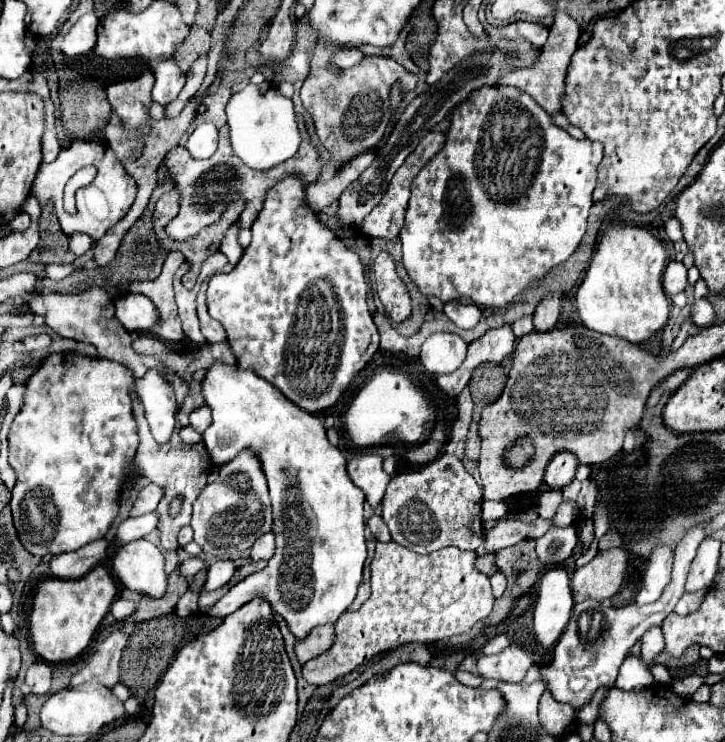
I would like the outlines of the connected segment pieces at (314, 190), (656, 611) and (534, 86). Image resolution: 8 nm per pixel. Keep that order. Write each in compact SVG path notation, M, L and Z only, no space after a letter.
M374 151L362 153L354 161L346 163L328 183L312 183L312 185L308 185L306 187L306 201L312 207L312 211L318 211L318 209L338 201L340 195L344 193L344 189L352 181L356 181L364 173L364 169L368 169L368 165L372 165L374 157L376 157Z
M704 523L692 527L686 537L678 543L676 551L674 551L674 569L672 569L672 581L668 583L668 587L664 589L662 597L652 603L652 605L644 605L644 607L636 607L636 605L626 605L626 607L610 607L610 609L604 609L600 605L596 605L594 611L602 613L604 615L604 629L600 633L600 637L586 645L584 639L578 635L578 617L582 615L582 611L586 613L588 609L588 603L596 603L596 601L584 601L584 607L582 603L578 603L572 611L572 619L566 627L566 631L562 633L556 649L554 649L554 659L548 667L542 669L542 677L544 681L548 683L548 689L550 693L554 695L556 701L562 701L562 703L568 703L572 705L576 711L582 709L584 705L588 705L594 697L594 693L600 689L600 687L612 687L616 677L618 677L618 669L626 657L626 653L630 651L630 647L642 639L642 635L650 629L650 627L656 627L656 625L662 625L664 617L674 609L676 601L684 595L684 583L686 583L686 575L688 575L688 569L690 569L690 563L696 555L696 549L698 545L702 543L704 539L704 531L702 531Z
M556 13L554 25L550 27L548 43L542 47L538 63L534 63L530 67L512 69L510 73L498 77L494 85L512 85L512 87L520 89L522 93L528 93L548 113L560 113L560 97L562 97L562 91L564 91L564 75L566 75L564 69L566 69L566 63L570 61L570 55L576 51L574 41L578 41L578 37L580 37L578 23L566 13Z

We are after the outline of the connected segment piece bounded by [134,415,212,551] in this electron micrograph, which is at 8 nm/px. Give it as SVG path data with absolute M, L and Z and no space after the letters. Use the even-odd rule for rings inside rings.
M134 415L134 419L138 423L138 437L140 437L140 445L138 445L138 451L136 451L136 457L134 457L134 465L136 465L136 469L140 471L142 477L146 477L148 481L152 481L152 483L156 483L156 485L160 485L164 489L164 497L162 497L162 501L160 501L160 505L156 509L156 513L160 517L160 525L158 525L160 543L162 543L162 549L176 551L178 549L176 535L178 535L182 525L190 523L192 501L206 487L206 477L208 477L208 471L212 471L212 461L206 455L206 449L204 449L204 459L202 459L202 447L198 447L198 445L196 447L194 445L184 445L180 441L180 437L178 437L178 431L176 431L176 435L172 435L172 439L166 445L156 443L152 433L150 433L146 417L144 415ZM176 495L184 497L184 505L182 505L182 511L178 513L178 517L174 521L174 519L168 517L168 503Z

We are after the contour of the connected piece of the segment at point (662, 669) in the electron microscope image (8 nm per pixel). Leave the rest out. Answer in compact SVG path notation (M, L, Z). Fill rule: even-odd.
M656 664L652 666L651 672L654 677L654 682L657 685L662 685L662 686L669 686L672 681L672 677L669 673L669 670L667 667L661 664Z

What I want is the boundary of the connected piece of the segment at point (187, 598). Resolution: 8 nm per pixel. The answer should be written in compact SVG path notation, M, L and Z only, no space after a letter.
M184 593L176 603L176 613L180 613L180 617L188 617L196 611L198 611L198 593Z

